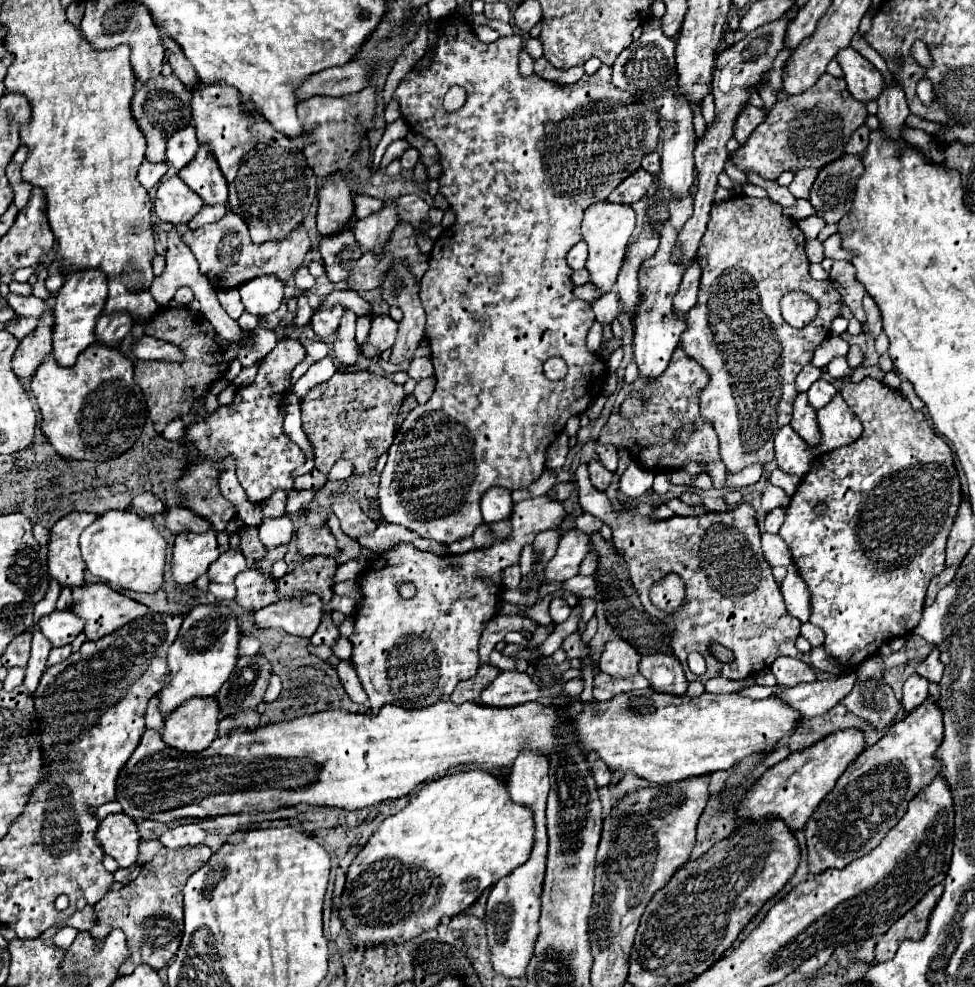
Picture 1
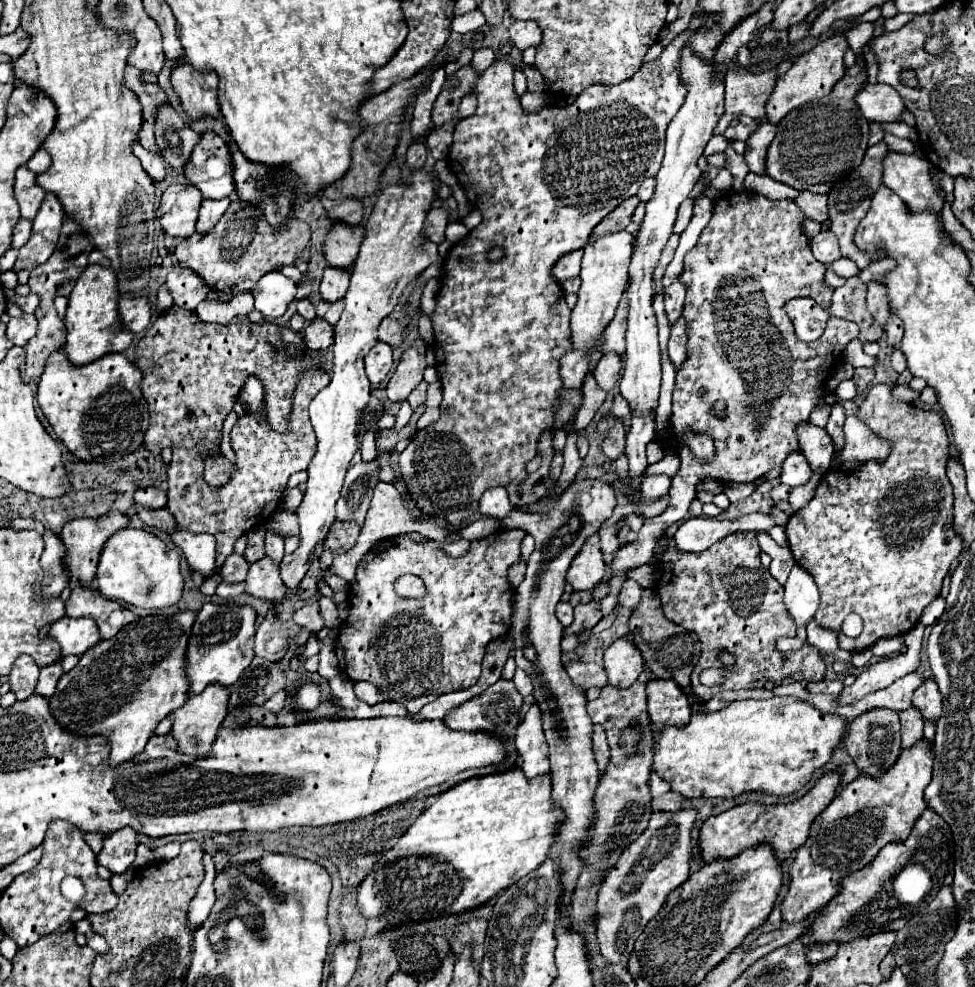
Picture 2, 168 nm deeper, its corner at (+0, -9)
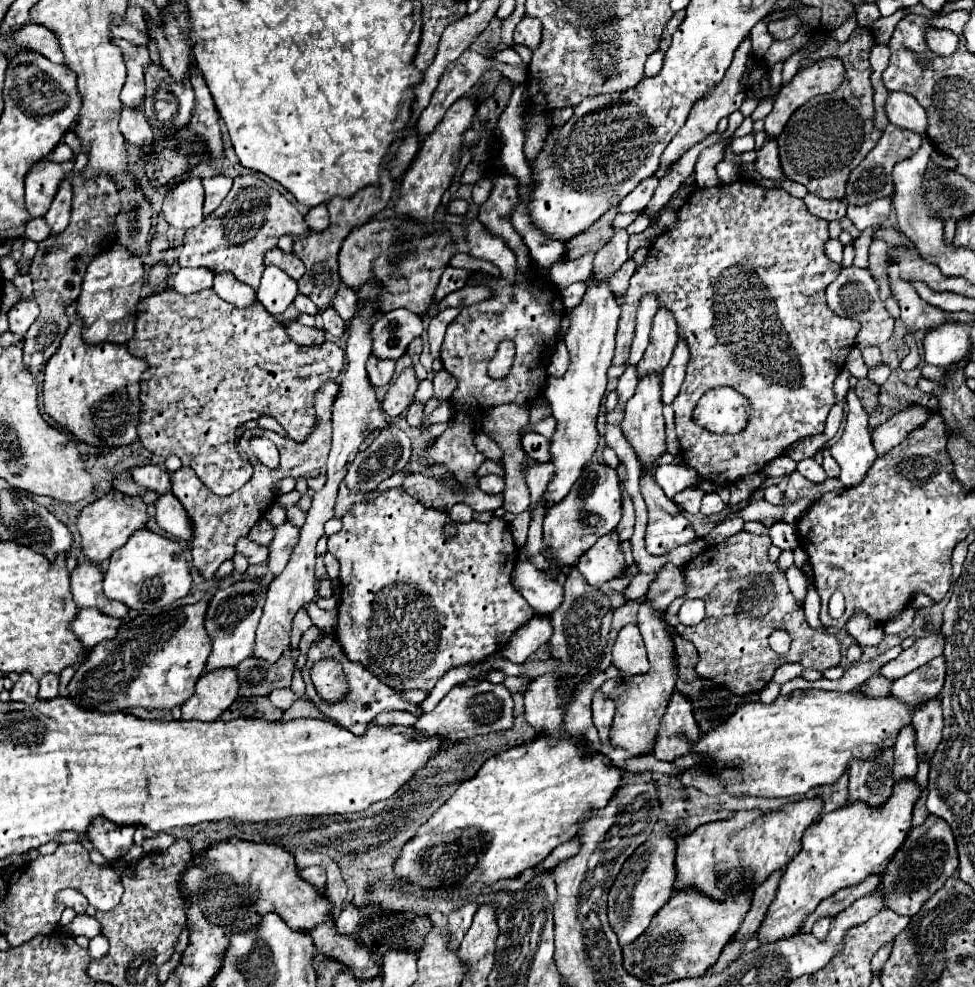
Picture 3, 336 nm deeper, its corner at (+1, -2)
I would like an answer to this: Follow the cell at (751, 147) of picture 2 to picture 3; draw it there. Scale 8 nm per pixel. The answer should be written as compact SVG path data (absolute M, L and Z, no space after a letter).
M765 140L765 144L757 150L757 158L755 158L755 170L763 176L763 178L771 178L771 180L785 180L781 166L779 166L779 152L777 152L777 142L775 140Z

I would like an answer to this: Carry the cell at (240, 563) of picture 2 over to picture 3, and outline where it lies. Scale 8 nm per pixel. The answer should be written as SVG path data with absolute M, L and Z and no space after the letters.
M241 538L235 546L235 552L241 552L249 564L261 564L267 560L267 548L265 546L257 546L255 542Z

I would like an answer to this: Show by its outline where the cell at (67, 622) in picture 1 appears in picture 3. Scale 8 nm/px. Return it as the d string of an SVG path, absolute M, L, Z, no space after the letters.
M81 608L77 616L69 622L71 632L79 638L79 642L89 650L101 640L111 640L117 634L121 620L101 614L95 608Z

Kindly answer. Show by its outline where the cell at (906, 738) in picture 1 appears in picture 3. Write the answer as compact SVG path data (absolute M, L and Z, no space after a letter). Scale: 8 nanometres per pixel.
M897 780L889 800L881 804L881 808L845 804L813 822L805 830L805 846L785 868L777 896L759 928L761 942L777 942L785 936L793 936L821 900L833 896L841 888L859 884L873 872L883 872L911 830L913 806L919 796L921 788L915 780Z

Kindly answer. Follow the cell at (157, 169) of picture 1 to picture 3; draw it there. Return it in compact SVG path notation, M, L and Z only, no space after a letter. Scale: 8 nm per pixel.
M123 108L119 130L127 142L131 142L139 148L145 144L153 144L153 130L151 130L151 126L141 110Z

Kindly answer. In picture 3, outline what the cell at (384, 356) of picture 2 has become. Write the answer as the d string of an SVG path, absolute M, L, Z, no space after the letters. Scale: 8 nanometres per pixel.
M373 354L367 360L367 374L373 386L389 384L393 370L395 370L395 360L381 360L381 358L375 358Z

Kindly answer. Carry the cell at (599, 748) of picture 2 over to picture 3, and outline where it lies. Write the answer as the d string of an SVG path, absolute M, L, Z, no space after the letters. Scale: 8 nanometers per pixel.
M597 692L595 698L593 698L593 724L599 730L601 744L605 744L609 740L609 728L611 728L613 712L615 712L613 700L609 700L609 698L605 698L603 694Z

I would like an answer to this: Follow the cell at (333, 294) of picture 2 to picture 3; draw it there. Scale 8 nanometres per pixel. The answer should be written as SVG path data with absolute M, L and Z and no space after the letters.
M341 284L341 288L337 288L335 296L333 296L333 308L339 312L339 316L343 320L349 320L353 314L355 314L355 302L357 302L357 296L353 292L353 288Z

